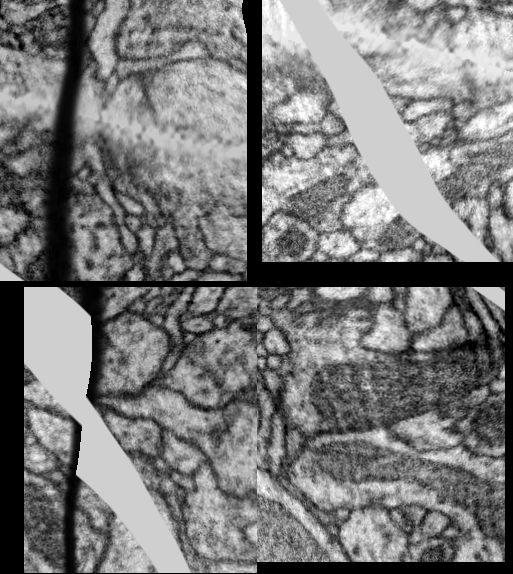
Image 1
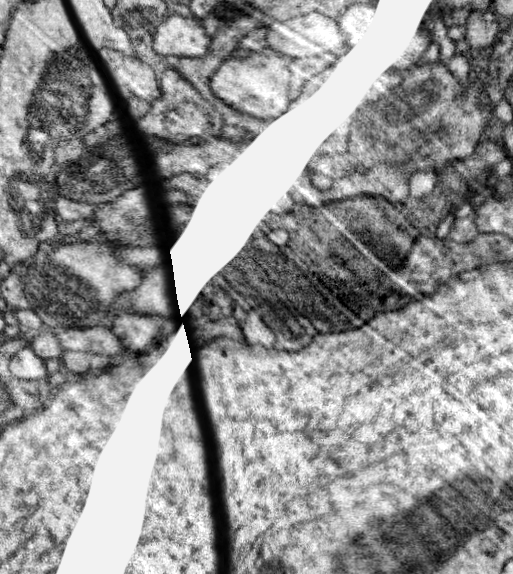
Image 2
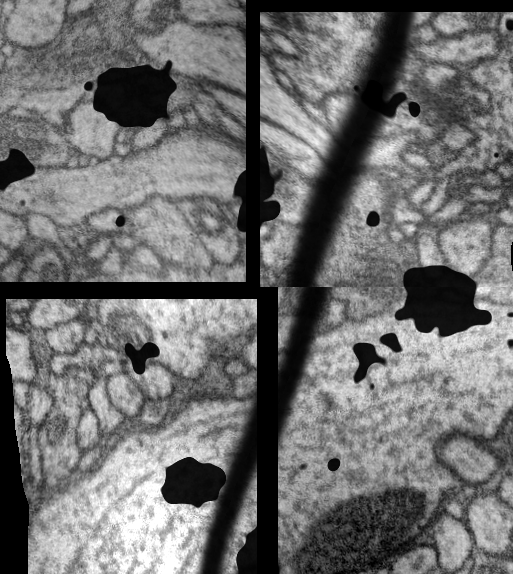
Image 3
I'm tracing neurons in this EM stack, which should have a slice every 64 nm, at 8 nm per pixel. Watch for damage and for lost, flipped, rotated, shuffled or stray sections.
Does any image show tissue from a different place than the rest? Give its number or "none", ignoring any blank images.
1

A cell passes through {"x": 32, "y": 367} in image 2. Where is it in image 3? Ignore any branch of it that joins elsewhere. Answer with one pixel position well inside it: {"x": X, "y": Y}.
{"x": 87, "y": 433}

